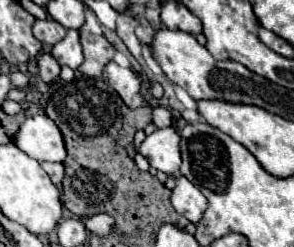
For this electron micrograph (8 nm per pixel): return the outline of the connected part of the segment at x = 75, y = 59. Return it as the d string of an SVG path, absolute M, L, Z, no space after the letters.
M68 30L64 40L52 46L52 56L60 62L60 66L70 66L72 70L76 70L84 60L82 46L78 40L78 30Z

